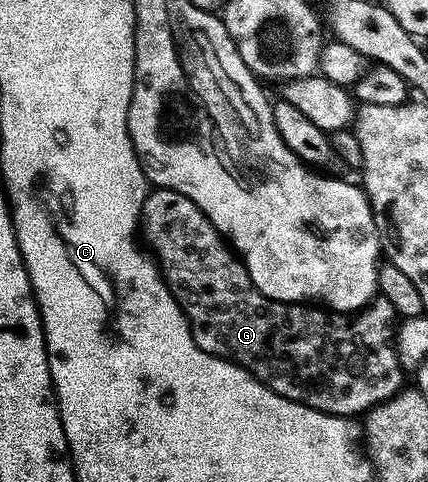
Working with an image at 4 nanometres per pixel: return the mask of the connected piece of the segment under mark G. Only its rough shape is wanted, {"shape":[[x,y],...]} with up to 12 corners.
{"shape":[[191,199],[139,234],[195,344],[344,418],[402,389],[399,316],[276,302]]}

